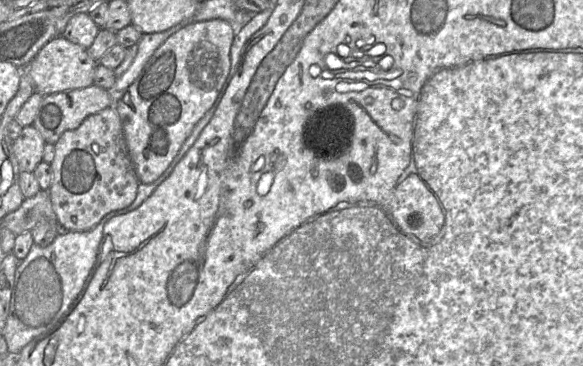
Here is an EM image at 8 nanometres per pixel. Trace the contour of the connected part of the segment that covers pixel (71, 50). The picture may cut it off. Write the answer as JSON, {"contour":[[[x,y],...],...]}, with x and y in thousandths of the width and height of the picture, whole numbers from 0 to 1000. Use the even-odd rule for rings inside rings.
{"contour":[[[108,98],[84,112],[48,178],[62,251],[81,262],[86,257],[148,240],[161,232],[161,197],[170,169],[160,164],[149,134],[123,117]]]}

